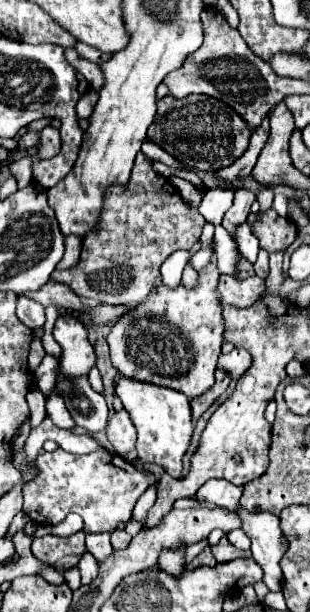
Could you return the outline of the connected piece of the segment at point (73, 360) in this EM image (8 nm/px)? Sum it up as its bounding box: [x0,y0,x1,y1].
[54,313,96,377]

